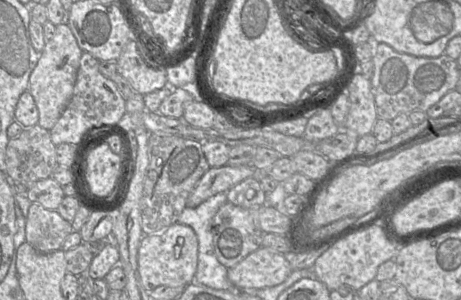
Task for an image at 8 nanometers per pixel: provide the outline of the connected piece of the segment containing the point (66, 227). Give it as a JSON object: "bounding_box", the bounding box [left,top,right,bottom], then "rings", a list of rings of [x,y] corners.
{"bounding_box":[25,203,74,253],"rings":[[[31,203],[25,219],[26,242],[41,253],[61,249],[68,235],[74,232],[71,222],[39,203]]]}

